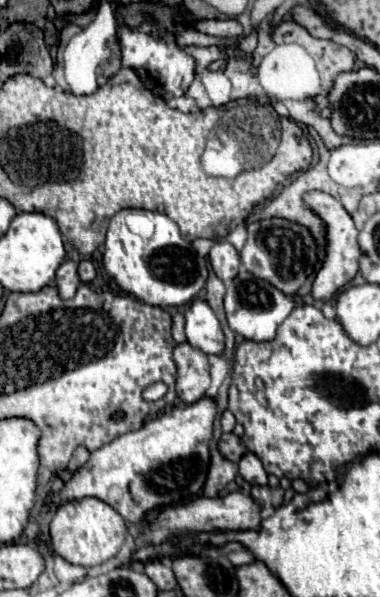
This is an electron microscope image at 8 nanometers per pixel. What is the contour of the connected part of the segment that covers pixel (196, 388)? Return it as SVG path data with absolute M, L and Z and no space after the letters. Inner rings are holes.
M188 342L180 344L174 350L174 362L178 366L176 388L184 402L192 404L204 396L210 386L210 364L208 356L198 348L192 348Z

